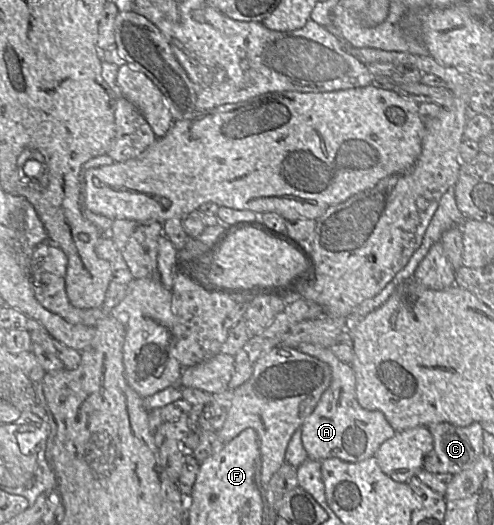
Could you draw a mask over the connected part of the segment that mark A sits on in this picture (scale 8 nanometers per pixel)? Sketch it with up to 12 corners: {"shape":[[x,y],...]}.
{"shape":[[329,348],[329,387],[301,426],[308,458],[357,463],[397,432],[356,397],[351,365]]}

